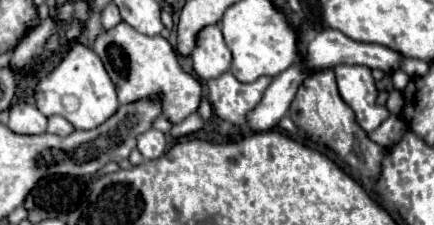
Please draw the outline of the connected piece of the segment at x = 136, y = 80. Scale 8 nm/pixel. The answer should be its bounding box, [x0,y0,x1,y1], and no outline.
[94,21,202,123]

